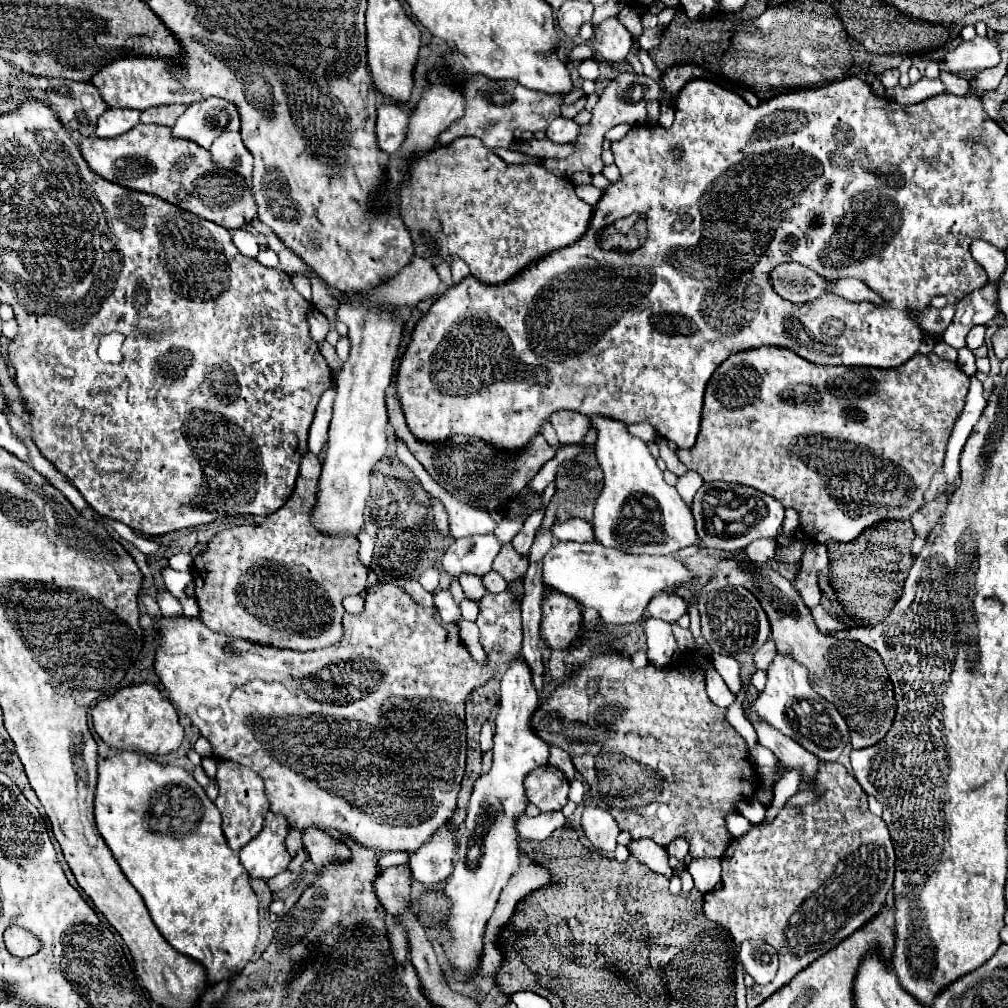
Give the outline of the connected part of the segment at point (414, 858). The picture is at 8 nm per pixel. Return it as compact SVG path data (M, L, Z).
M449 820L445 824L447 834L435 832L417 852L411 854L409 866L413 870L413 878L425 886L437 886L449 878L453 872L453 858L455 858L455 834L459 832L457 824Z

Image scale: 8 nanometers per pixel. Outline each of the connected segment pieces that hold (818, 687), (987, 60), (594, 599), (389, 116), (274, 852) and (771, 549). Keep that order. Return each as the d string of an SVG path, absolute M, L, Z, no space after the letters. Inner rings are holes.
M781 576L777 594L759 596L759 602L771 622L771 636L777 642L777 650L783 656L793 656L793 660L807 666L813 690L825 700L833 702L843 714L849 726L851 746L859 750L877 744L889 732L895 716L893 686L879 654L861 642L821 634L809 608L803 604L799 592L785 576Z
M975 36L969 42L961 42L953 52L947 54L943 68L949 72L961 72L961 70L985 70L985 68L995 68L1001 62L999 54L999 44L997 36Z
M553 542L551 550L543 556L541 564L541 584L545 590L561 592L577 600L583 608L595 608L607 624L633 624L641 620L647 610L649 600L659 590L669 590L673 586L685 584L691 580L691 572L675 556L647 556L647 554L629 554L615 548L605 548L597 542Z
M381 102L377 106L375 136L377 136L377 146L381 148L381 152L393 154L403 144L407 134L407 122L409 122L409 114L397 104Z
M267 814L263 832L239 852L239 860L255 880L269 880L287 870L291 856L285 850L283 838L287 836L287 822L283 816Z
M761 538L761 540L751 542L745 548L745 554L755 564L767 564L775 556L775 550L777 550L777 540L765 540L765 538Z

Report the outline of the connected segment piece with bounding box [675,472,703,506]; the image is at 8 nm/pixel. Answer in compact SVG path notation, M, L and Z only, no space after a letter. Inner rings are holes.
M687 472L685 476L681 476L679 480L677 480L677 492L683 496L683 500L685 500L685 504L687 506L691 506L691 502L693 502L693 496L695 496L695 492L701 488L701 484L703 484L703 480L701 480L701 476L697 474L697 472Z

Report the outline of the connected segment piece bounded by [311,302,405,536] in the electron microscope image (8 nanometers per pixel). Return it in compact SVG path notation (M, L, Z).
M361 302L339 306L339 320L349 328L351 352L337 376L337 396L329 428L319 496L311 516L315 528L333 536L357 536L363 528L363 510L369 498L369 476L387 448L385 388L391 384L397 352L403 342L405 322L389 310L367 310Z

